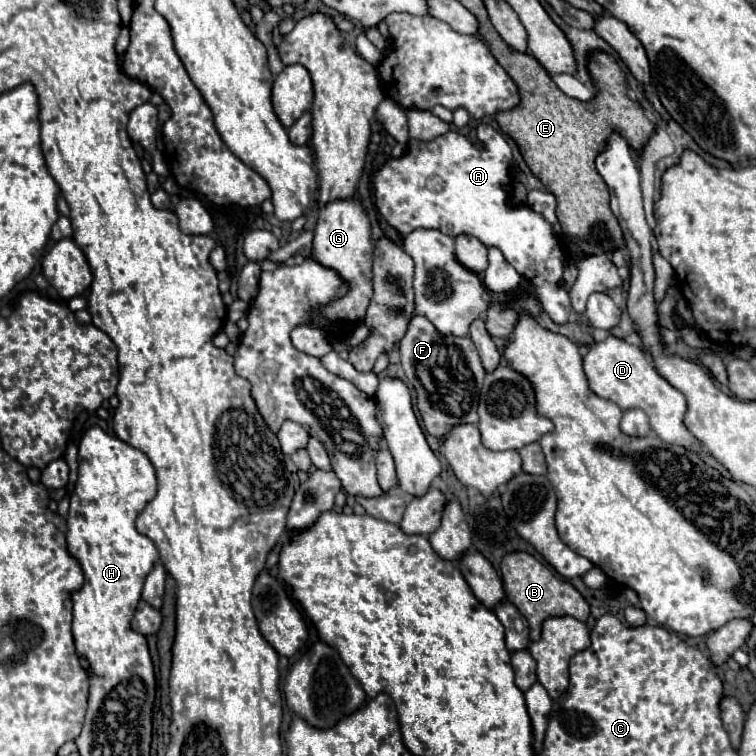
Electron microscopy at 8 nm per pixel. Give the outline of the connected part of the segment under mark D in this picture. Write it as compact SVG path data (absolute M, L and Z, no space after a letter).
M608 337L602 343L594 343L584 357L584 371L590 381L590 389L604 399L614 401L622 411L642 409L648 419L652 431L666 443L676 443L686 449L702 451L702 443L688 431L684 425L686 415L686 397L672 387L662 375L658 375L656 367L646 359L640 347L634 347L622 339Z

